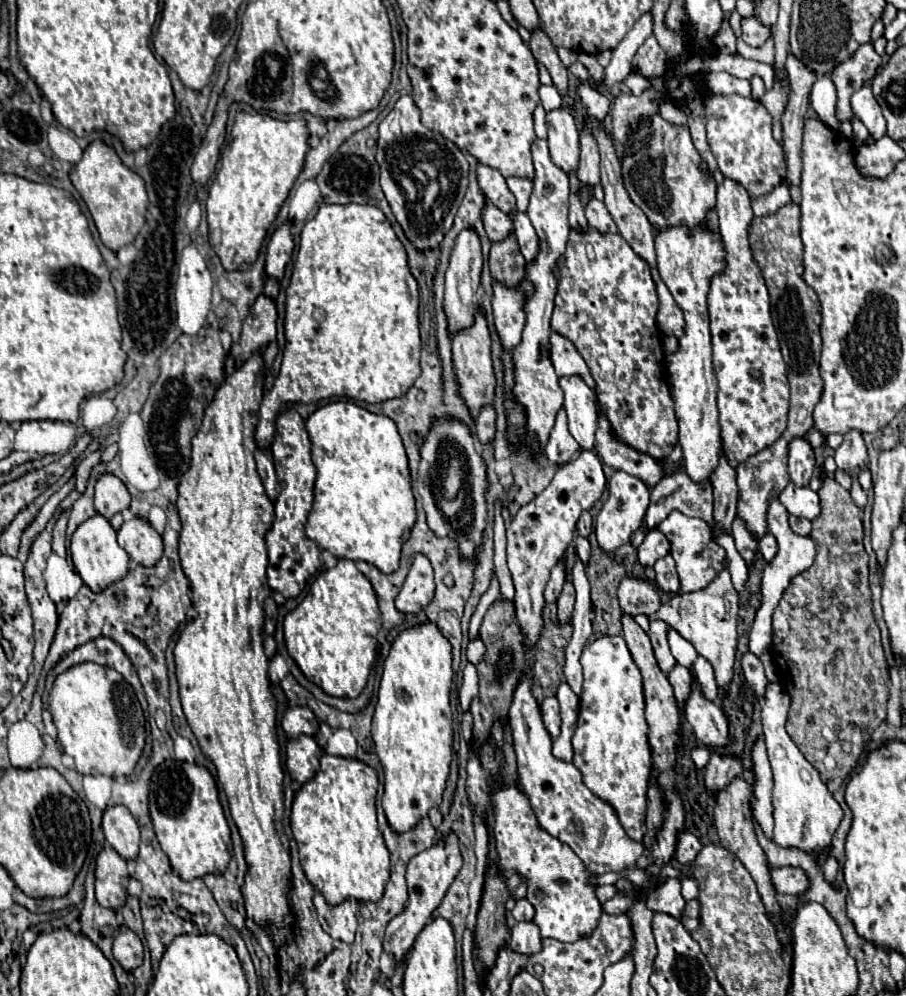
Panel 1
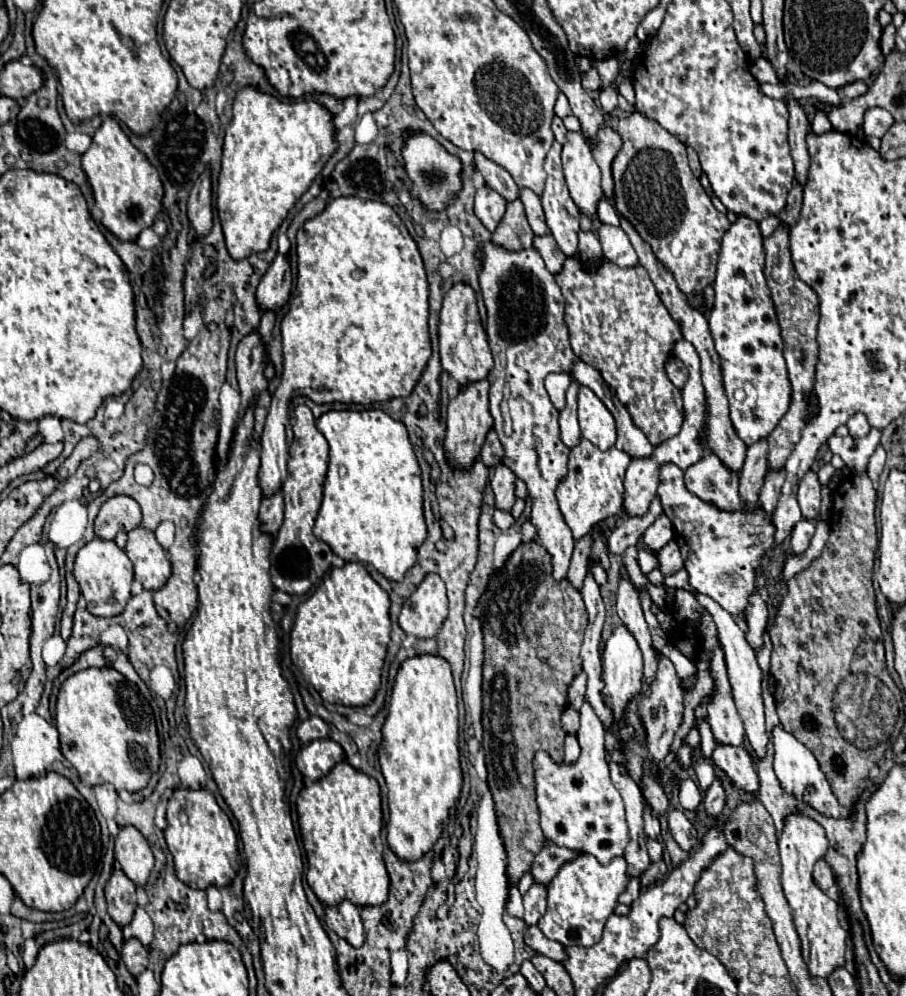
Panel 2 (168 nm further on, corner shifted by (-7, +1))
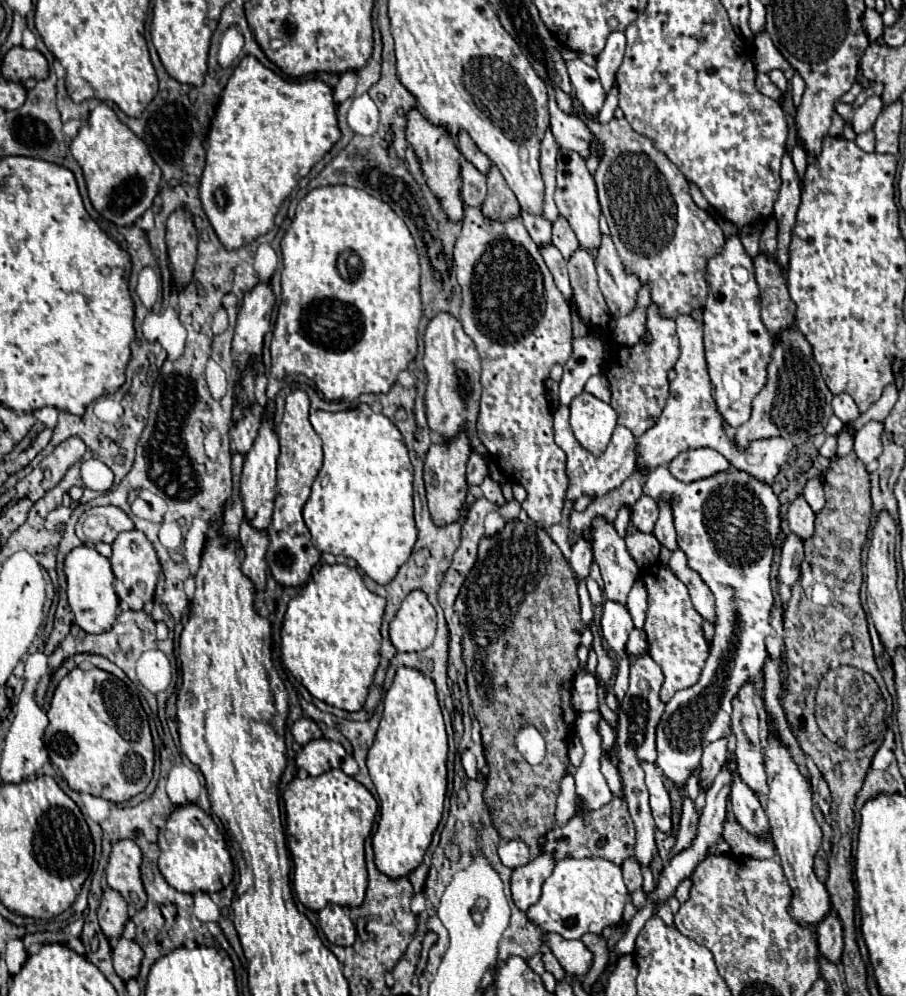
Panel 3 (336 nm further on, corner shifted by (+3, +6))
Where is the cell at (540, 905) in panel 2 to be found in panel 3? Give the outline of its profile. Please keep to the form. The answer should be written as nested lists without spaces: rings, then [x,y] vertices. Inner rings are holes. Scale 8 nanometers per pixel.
[[[548,854],[536,856],[526,866],[516,868],[512,872],[510,888],[512,888],[512,900],[518,910],[528,910],[532,904],[538,902],[544,880],[552,874],[552,858]]]

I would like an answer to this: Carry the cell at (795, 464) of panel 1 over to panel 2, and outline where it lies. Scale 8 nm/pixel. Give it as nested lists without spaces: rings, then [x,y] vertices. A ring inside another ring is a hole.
[[[808,471],[804,475],[804,479],[800,481],[798,487],[798,503],[800,503],[800,511],[802,511],[802,519],[808,521],[816,521],[818,513],[820,513],[820,483],[816,473]]]

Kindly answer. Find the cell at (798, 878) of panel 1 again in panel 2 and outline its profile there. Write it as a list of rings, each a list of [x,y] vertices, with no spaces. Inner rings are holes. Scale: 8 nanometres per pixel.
[[[820,859],[814,867],[814,881],[818,883],[818,887],[822,891],[828,891],[828,887],[834,885],[834,873],[830,869],[830,865],[826,863],[826,859]]]

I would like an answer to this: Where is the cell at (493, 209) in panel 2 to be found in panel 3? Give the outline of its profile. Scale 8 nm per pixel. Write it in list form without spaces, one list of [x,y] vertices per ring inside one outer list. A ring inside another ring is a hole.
[[[470,162],[462,164],[462,200],[466,206],[480,208],[486,198],[486,176]]]

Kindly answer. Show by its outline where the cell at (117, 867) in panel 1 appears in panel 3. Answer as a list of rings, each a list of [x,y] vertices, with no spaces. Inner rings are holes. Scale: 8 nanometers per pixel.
[[[106,888],[98,908],[100,928],[108,938],[116,938],[122,934],[122,928],[128,920],[128,904],[118,890]]]

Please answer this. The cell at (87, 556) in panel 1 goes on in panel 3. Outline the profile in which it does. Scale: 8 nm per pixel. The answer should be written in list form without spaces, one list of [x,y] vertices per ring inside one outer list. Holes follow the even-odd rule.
[[[78,546],[64,560],[64,572],[68,578],[68,604],[74,612],[74,622],[88,634],[100,634],[110,630],[118,612],[118,594],[114,590],[114,572],[106,556],[94,546]]]

